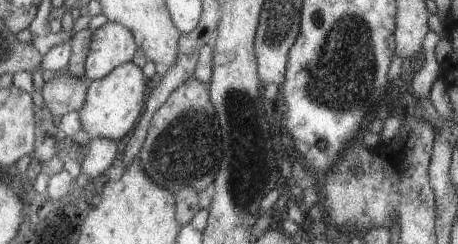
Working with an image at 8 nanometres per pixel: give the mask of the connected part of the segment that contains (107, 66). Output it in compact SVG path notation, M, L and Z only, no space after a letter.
M108 21L93 31L90 50L85 62L86 78L104 78L118 65L132 61L137 46L127 27Z

